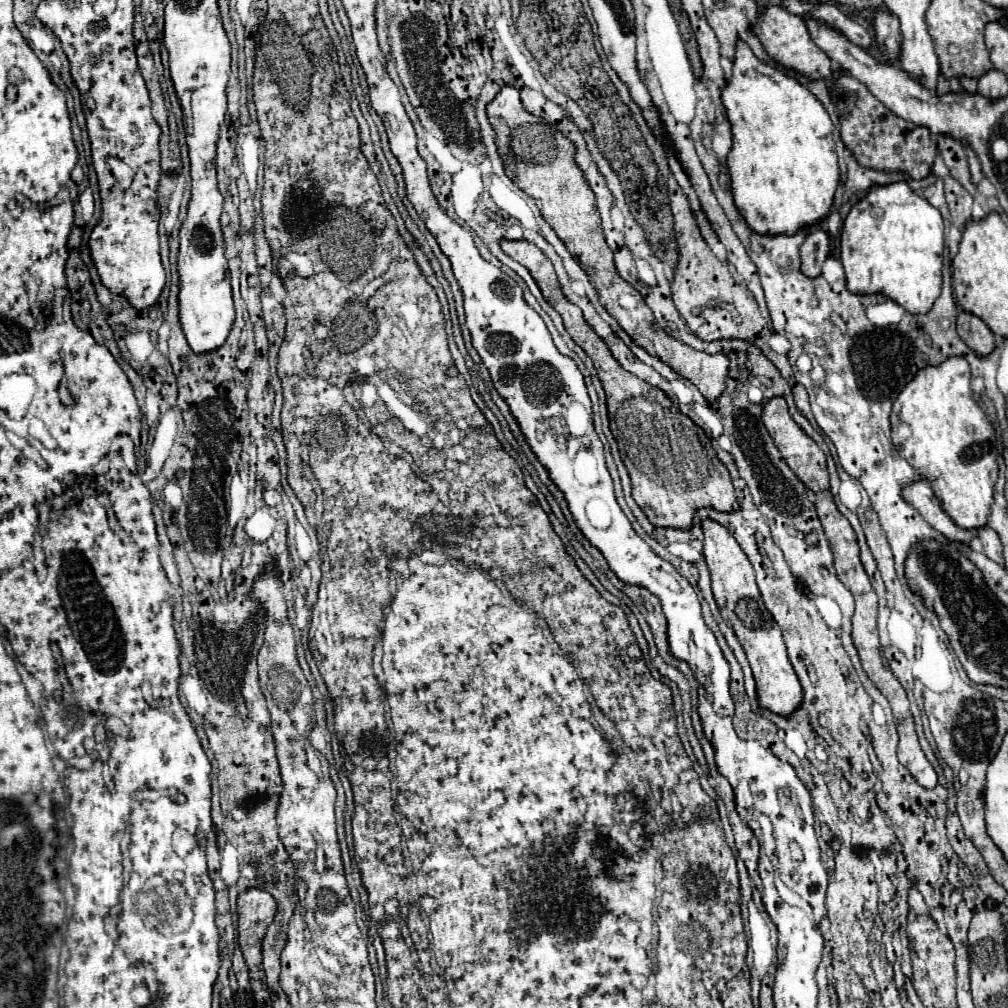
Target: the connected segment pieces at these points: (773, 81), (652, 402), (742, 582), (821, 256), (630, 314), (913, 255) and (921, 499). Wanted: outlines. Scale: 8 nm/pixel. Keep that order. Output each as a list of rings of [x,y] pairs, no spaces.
[[[739,40],[733,58],[733,76],[723,86],[723,104],[733,126],[733,148],[729,152],[729,174],[733,200],[747,226],[759,234],[795,234],[801,226],[813,226],[829,214],[839,182],[837,152],[833,142],[833,122],[825,106],[797,78],[759,60],[753,50]]]
[[[501,240],[501,248],[531,272],[545,300],[563,316],[571,338],[593,358],[607,394],[611,432],[619,444],[623,464],[631,476],[633,498],[647,514],[649,522],[653,526],[689,530],[699,508],[733,512],[737,496],[729,470],[717,458],[711,446],[711,438],[703,432],[703,428],[697,428],[685,414],[681,414],[681,410],[667,398],[663,390],[653,388],[651,384],[621,368],[621,364],[613,358],[607,344],[595,334],[595,330],[587,322],[583,324],[581,308],[565,298],[551,260],[535,244],[527,240]]]
[[[707,518],[703,520],[703,532],[705,532],[703,554],[711,570],[713,596],[721,610],[721,618],[733,628],[753,668],[753,676],[757,682],[757,694],[759,694],[759,706],[779,716],[791,716],[795,708],[803,704],[803,688],[789,662],[785,642],[781,638],[781,630],[761,600],[753,566],[725,526]]]
[[[823,230],[807,234],[805,242],[801,244],[801,270],[809,278],[821,274],[823,262],[829,256],[829,236]]]
[[[503,86],[495,100],[487,106],[489,120],[497,132],[497,148],[503,158],[507,176],[531,198],[535,198],[541,214],[551,224],[555,234],[563,240],[567,250],[579,260],[587,272],[591,284],[595,286],[601,304],[619,322],[619,326],[633,338],[635,344],[643,346],[651,356],[661,358],[679,376],[693,382],[707,402],[717,400],[725,390],[727,378],[727,356],[725,354],[705,354],[699,352],[673,336],[663,328],[657,328],[651,308],[645,304],[643,296],[633,284],[627,284],[613,262],[613,252],[605,242],[601,218],[595,204],[595,194],[589,188],[583,170],[575,164],[575,144],[563,136],[553,124],[525,110],[519,98],[519,90],[513,86]]]
[[[893,182],[893,184],[875,184],[869,188],[867,196],[863,200],[859,200],[851,212],[847,214],[845,218],[845,224],[843,224],[843,232],[841,232],[841,262],[845,266],[845,278],[847,278],[847,288],[855,294],[883,294],[891,300],[895,300],[897,304],[901,304],[907,312],[911,314],[925,314],[931,310],[933,302],[937,300],[937,296],[941,294],[941,252],[943,252],[943,220],[941,220],[941,214],[935,206],[931,206],[925,198],[917,196],[907,182]]]
[[[921,480],[921,482],[915,482],[915,484],[909,484],[909,486],[903,488],[903,498],[905,498],[909,504],[913,504],[913,506],[919,510],[919,514],[921,514],[935,530],[939,530],[945,538],[949,538],[949,540],[953,540],[953,542],[963,542],[963,544],[975,538],[975,534],[973,534],[971,530],[959,528],[959,526],[943,512],[937,496],[933,494],[931,484],[927,484],[927,482],[923,482],[923,480]]]

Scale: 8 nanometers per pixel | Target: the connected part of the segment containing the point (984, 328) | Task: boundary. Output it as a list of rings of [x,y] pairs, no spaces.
[[[959,310],[959,314],[957,314],[957,334],[979,356],[989,354],[997,342],[995,334],[989,330],[989,326],[979,316],[969,314],[965,310]]]

